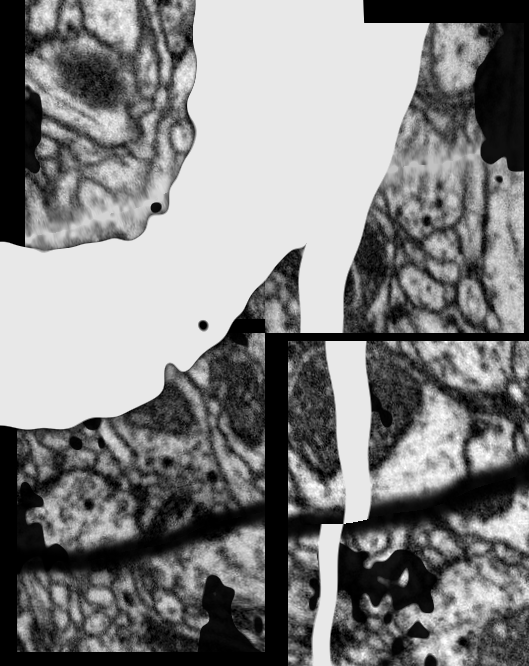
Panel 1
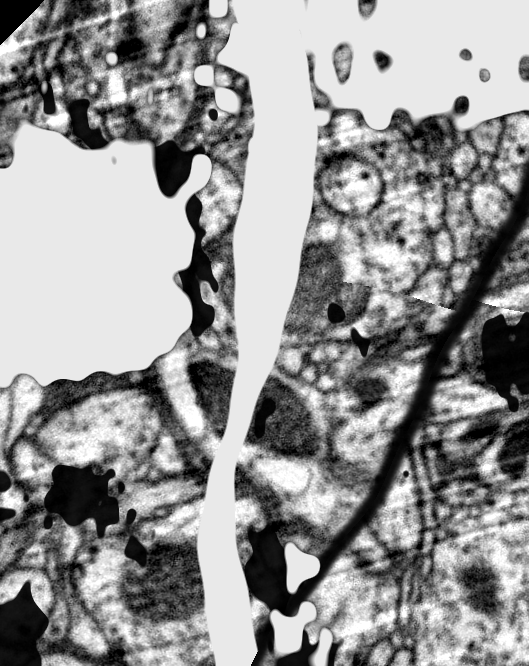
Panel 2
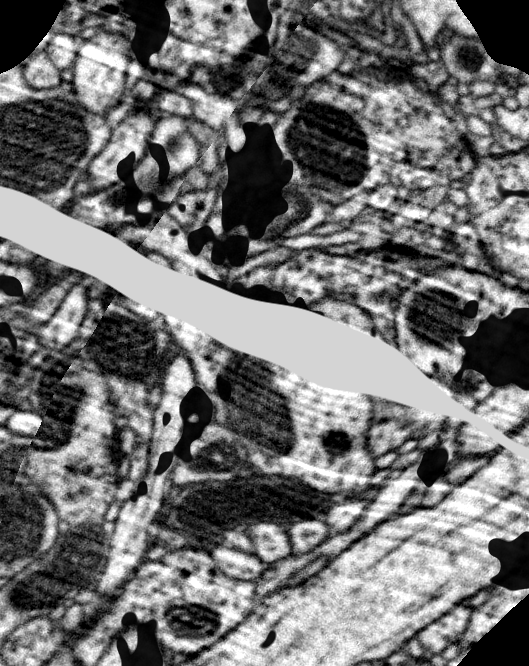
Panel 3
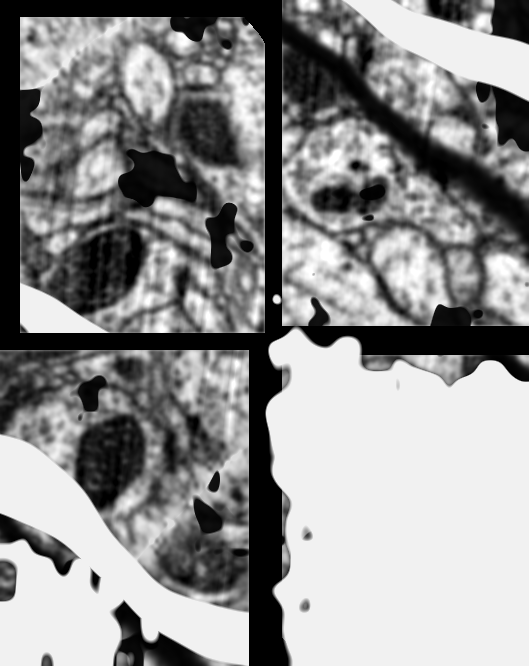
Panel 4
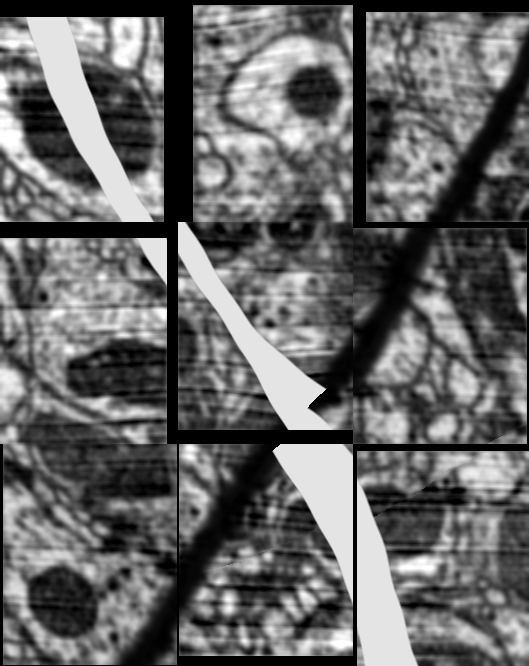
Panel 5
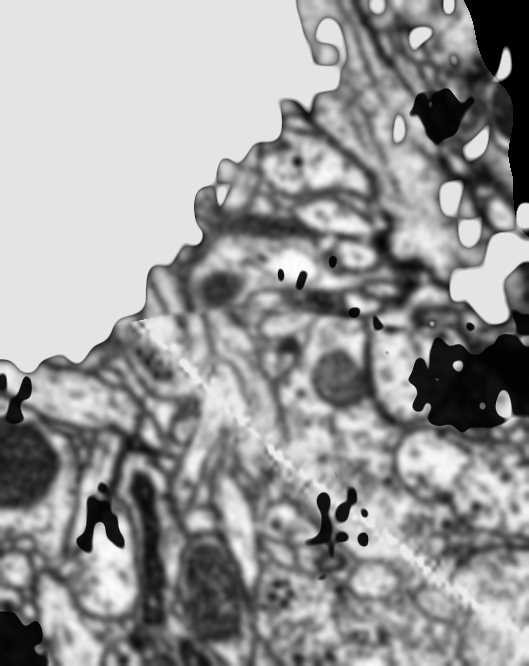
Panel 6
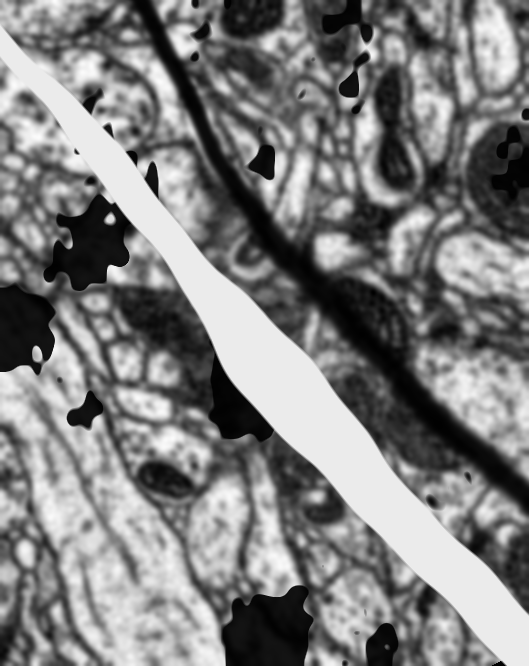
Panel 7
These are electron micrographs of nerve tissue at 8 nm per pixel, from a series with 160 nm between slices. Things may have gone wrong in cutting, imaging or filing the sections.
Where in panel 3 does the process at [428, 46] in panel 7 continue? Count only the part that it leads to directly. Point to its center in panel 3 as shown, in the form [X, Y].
[131, 142]

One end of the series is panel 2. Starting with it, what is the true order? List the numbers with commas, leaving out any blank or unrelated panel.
2, 6, 7, 3, 4, 1, 5

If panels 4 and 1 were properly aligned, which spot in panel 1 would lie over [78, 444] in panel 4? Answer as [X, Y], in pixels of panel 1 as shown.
[230, 549]

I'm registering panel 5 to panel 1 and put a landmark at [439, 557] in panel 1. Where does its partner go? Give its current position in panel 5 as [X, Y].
[309, 597]

